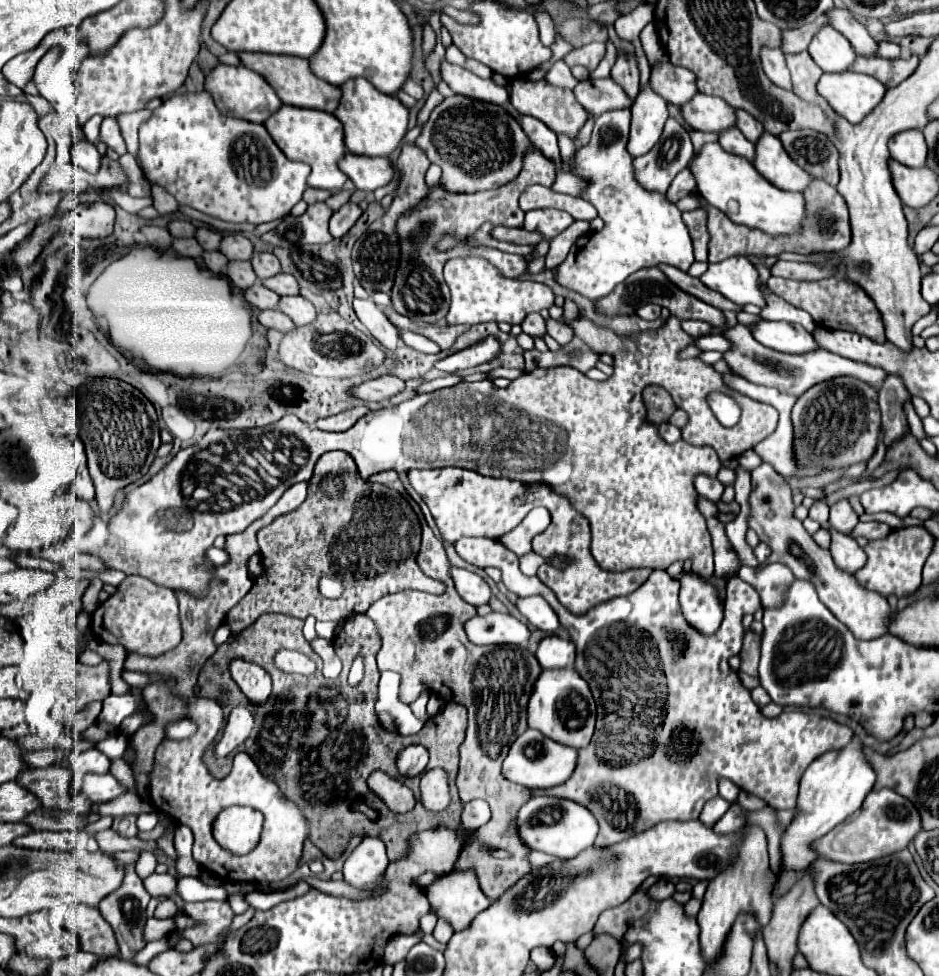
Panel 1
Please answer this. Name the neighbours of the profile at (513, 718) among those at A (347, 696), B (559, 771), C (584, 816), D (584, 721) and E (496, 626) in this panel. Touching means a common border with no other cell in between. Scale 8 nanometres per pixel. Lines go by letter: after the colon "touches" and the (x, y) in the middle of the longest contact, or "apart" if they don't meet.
A: touches (459, 747)
B: touches (505, 758)
C: touches (516, 826)
D: touches (529, 698)
E: touches (487, 644)

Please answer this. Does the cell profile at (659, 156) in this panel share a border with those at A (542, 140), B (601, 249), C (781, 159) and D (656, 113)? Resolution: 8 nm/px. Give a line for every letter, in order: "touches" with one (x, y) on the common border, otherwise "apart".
A: apart
B: touches (641, 184)
C: apart
D: touches (657, 140)

